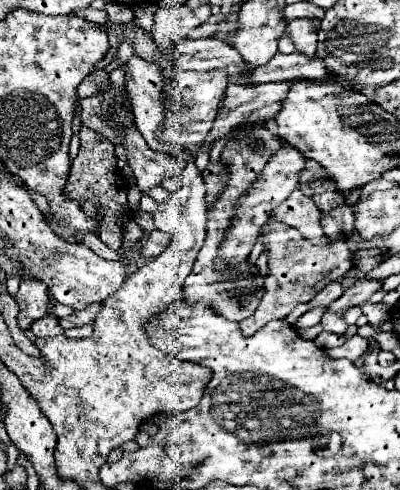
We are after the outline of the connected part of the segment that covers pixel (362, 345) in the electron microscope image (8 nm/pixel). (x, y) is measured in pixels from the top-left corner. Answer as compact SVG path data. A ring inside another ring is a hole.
M352 336L352 338L346 340L340 348L330 348L330 350L326 350L326 354L330 354L330 358L348 358L348 360L356 362L356 360L362 358L368 350L370 350L370 340L366 340L366 338L362 338L362 336Z

